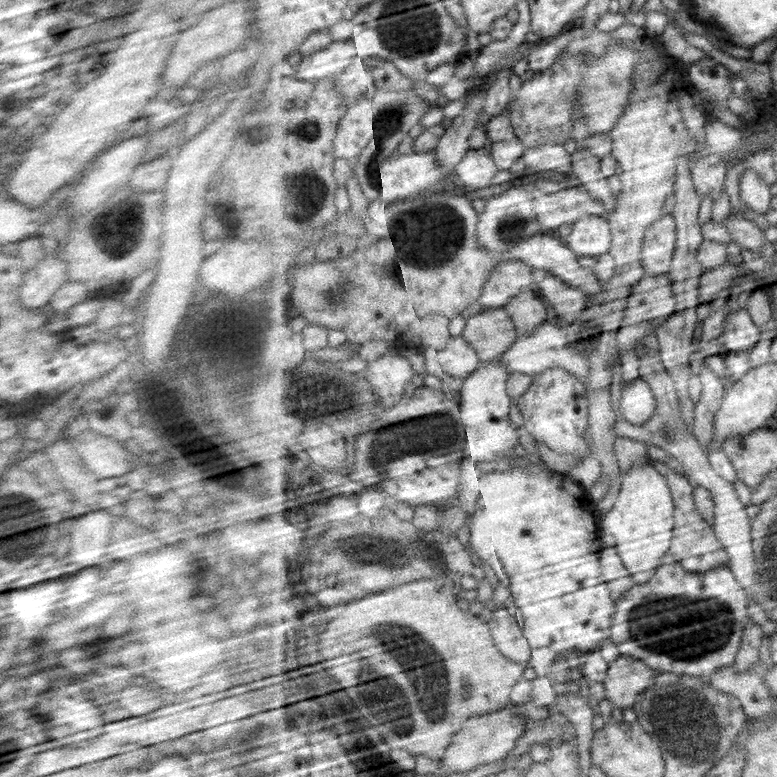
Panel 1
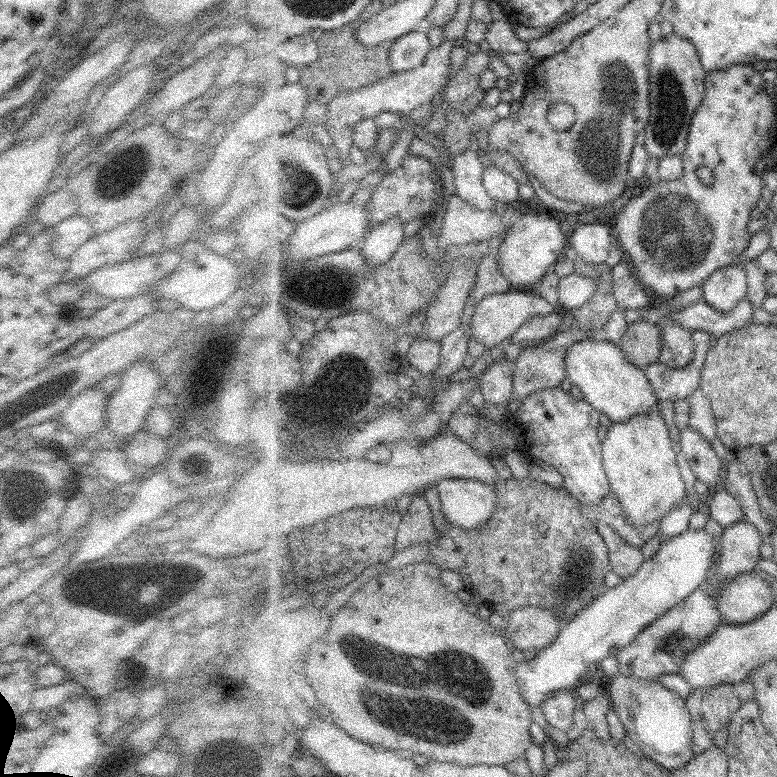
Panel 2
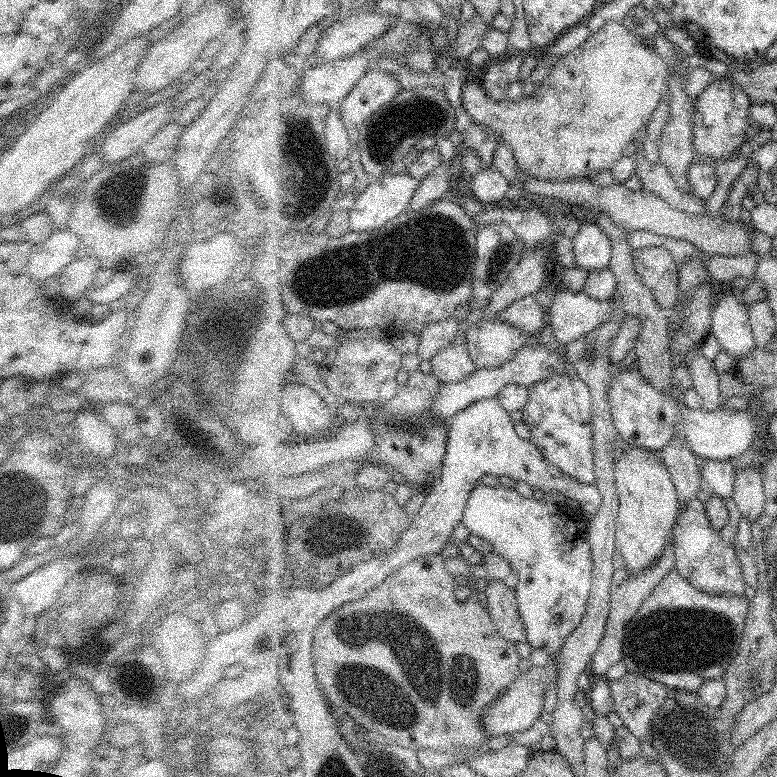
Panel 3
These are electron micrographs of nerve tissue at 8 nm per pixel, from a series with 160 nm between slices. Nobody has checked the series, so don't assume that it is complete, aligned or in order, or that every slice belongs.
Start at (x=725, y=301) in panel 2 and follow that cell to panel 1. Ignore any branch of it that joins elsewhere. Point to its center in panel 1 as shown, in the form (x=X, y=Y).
(x=741, y=333)

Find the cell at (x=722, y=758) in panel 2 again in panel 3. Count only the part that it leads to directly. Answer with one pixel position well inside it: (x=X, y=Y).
(x=760, y=713)

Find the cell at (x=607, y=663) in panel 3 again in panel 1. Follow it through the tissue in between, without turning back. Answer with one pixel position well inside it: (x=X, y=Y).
(x=619, y=580)

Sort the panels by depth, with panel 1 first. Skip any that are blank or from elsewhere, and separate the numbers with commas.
1, 3, 2

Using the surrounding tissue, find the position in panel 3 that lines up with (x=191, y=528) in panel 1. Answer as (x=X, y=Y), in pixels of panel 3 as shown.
(x=187, y=514)

